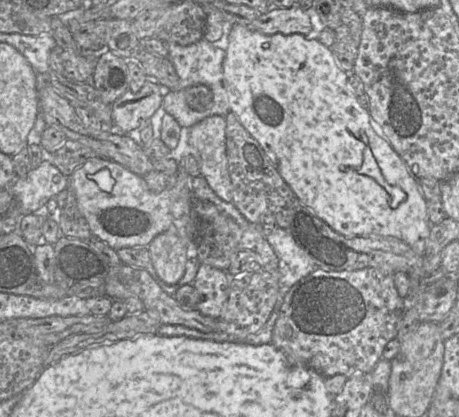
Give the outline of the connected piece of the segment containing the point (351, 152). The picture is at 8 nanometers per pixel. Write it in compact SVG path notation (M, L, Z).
M234 24L228 36L228 47L223 61L223 85L227 92L230 111L239 119L243 127L256 139L266 155L271 160L284 181L289 185L296 198L314 214L324 221L334 231L347 238L388 236L395 237L408 244L411 249L423 255L426 241L430 235L431 223L427 214L427 203L417 184L417 179L412 176L404 161L392 148L389 141L378 135L371 123L368 109L362 107L356 95L348 85L349 72L338 65L331 49L322 44L318 39L307 39L302 34L262 34L252 27Z

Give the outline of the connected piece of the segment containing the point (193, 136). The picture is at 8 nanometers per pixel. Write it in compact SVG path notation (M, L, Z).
M213 115L189 128L189 145L198 152L201 176L215 194L232 201L232 185L226 155L225 117Z

